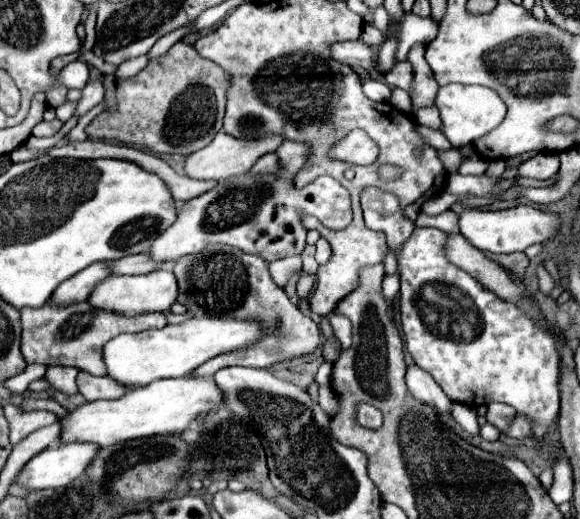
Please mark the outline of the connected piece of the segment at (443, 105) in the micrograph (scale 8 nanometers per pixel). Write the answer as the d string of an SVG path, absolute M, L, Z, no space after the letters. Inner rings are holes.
M460 83L444 85L444 87L438 89L434 105L440 111L442 131L444 131L444 135L448 137L448 141L454 147L470 145L478 137L484 137L506 115L506 105L502 103L502 99L496 97L496 93L492 93L492 89L488 89L488 87L476 87L476 85L460 85Z

